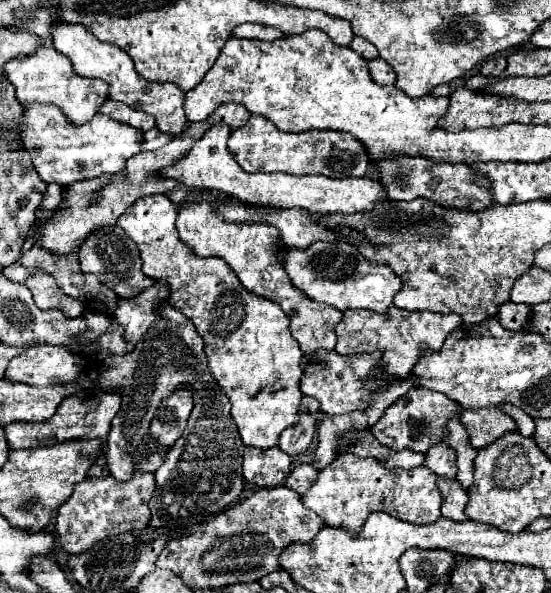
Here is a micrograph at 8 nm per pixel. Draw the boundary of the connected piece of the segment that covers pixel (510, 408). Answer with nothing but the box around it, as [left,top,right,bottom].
[500,403,534,437]

